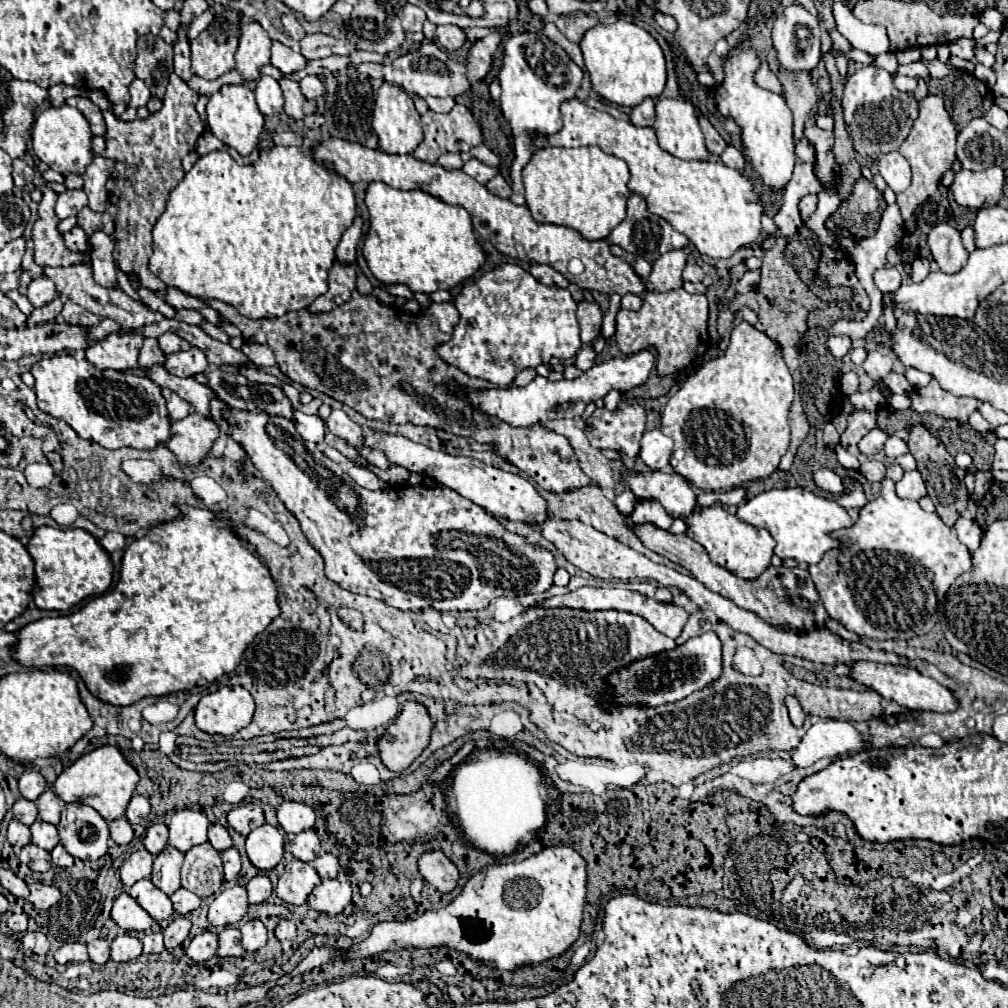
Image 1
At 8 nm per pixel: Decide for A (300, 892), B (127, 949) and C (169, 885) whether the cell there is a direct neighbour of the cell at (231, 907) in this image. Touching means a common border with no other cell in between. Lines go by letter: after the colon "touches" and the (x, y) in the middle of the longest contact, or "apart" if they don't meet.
A: apart
B: apart
C: apart

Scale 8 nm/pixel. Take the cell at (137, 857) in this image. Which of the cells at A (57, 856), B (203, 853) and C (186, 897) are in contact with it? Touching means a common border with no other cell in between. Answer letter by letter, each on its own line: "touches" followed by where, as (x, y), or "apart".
A: apart
B: apart
C: apart

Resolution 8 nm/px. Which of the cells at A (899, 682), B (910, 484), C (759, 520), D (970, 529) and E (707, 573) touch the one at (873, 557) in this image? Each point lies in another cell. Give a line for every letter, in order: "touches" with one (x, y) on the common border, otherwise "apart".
A: apart
B: touches (901, 497)
C: touches (830, 548)
D: touches (961, 541)
E: touches (817, 592)

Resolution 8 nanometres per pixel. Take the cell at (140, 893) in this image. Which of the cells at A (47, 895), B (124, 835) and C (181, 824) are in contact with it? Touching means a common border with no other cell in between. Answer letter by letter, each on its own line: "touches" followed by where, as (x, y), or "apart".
A: apart
B: apart
C: apart

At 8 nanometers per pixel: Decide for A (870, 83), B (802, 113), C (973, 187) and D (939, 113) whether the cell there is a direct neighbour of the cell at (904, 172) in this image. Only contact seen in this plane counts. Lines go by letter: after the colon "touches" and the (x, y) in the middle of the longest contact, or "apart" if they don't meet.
A: touches (886, 153)
B: apart
C: apart
D: touches (910, 169)

